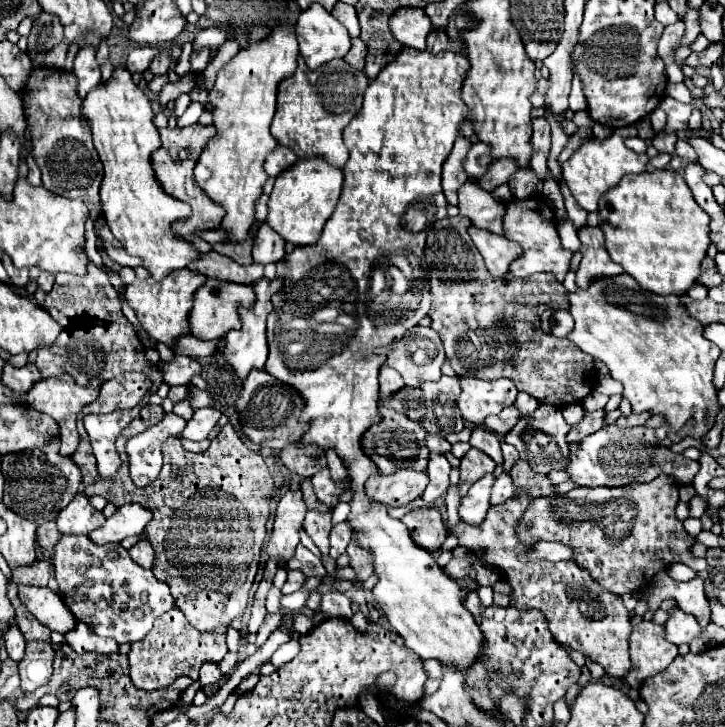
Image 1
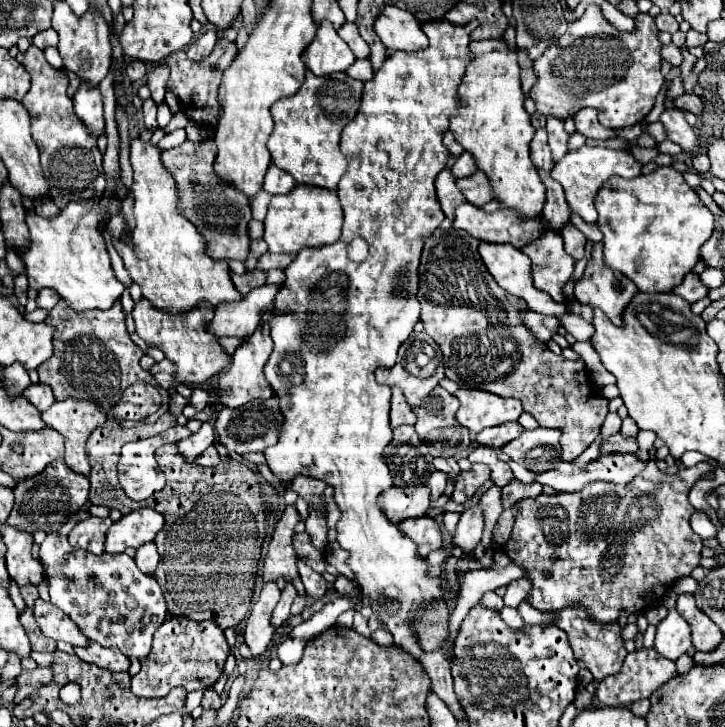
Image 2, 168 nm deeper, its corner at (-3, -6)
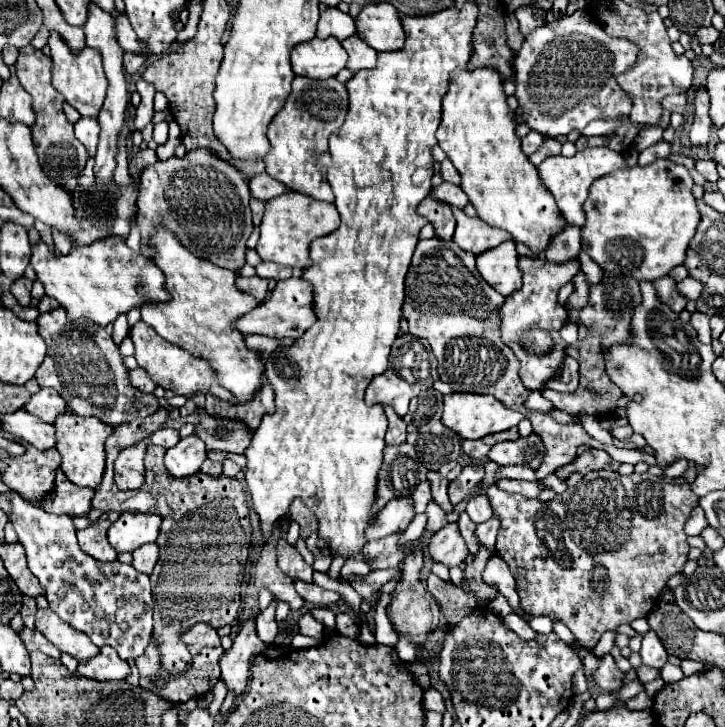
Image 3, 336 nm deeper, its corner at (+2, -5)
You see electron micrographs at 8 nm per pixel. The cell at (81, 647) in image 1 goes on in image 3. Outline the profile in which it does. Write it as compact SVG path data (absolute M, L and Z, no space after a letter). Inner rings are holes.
M103 645L95 657L87 661L79 661L77 673L97 681L111 681L111 679L125 679L131 673L131 669L129 663L123 661L115 649Z

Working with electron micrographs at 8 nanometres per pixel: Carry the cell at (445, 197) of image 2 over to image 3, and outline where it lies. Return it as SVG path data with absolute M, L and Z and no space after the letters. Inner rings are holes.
M429 193L417 207L417 213L421 213L429 223L433 223L437 237L441 239L451 239L455 231L455 217L451 213L449 203L441 203Z

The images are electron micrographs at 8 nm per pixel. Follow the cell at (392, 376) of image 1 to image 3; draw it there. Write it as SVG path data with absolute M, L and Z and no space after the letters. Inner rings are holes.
M385 405L385 415L387 415L387 421L389 421L387 435L385 435L387 445L403 443L405 441L405 421L395 413L395 409L391 405Z

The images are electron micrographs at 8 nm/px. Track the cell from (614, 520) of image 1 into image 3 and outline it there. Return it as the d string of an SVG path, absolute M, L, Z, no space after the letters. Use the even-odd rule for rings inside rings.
M611 467L587 473L577 485L567 487L565 493L555 495L551 501L527 499L519 493L511 495L495 485L485 495L501 521L495 553L509 565L517 581L523 611L561 619L585 649L593 649L605 631L615 631L621 623L647 617L669 577L683 573L691 549L683 527L699 501L687 481L665 481L649 471L619 475Z

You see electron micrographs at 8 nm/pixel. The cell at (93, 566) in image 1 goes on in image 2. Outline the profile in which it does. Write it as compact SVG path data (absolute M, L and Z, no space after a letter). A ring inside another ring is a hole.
M46 534L38 554L50 588L50 602L58 606L72 622L96 644L116 646L128 658L146 658L152 648L154 630L168 618L166 602L158 582L142 574L128 554L94 556L86 550L72 548L66 536Z

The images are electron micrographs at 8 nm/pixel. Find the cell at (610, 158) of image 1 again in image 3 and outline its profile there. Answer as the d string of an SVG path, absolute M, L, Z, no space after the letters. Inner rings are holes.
M587 147L583 151L579 151L577 155L573 157L563 157L563 155L553 155L553 157L547 157L541 165L539 165L539 175L541 175L541 181L545 183L545 187L553 193L555 201L557 201L557 207L561 211L561 215L573 223L573 225L585 225L585 211L583 211L583 203L587 201L587 195L589 195L589 187L595 179L607 175L607 173L613 173L617 169L625 169L627 163L625 163L625 157L609 147Z

